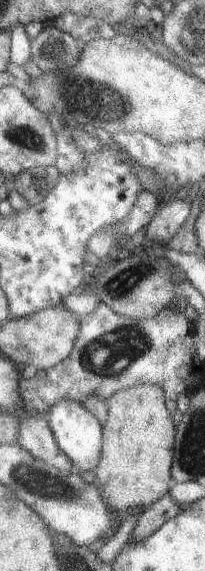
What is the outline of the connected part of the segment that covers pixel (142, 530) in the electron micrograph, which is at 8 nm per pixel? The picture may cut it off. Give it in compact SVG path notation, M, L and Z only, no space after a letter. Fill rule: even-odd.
M166 493L137 517L136 526L130 534L131 540L141 541L148 538L161 524L176 516L180 509L181 506Z

